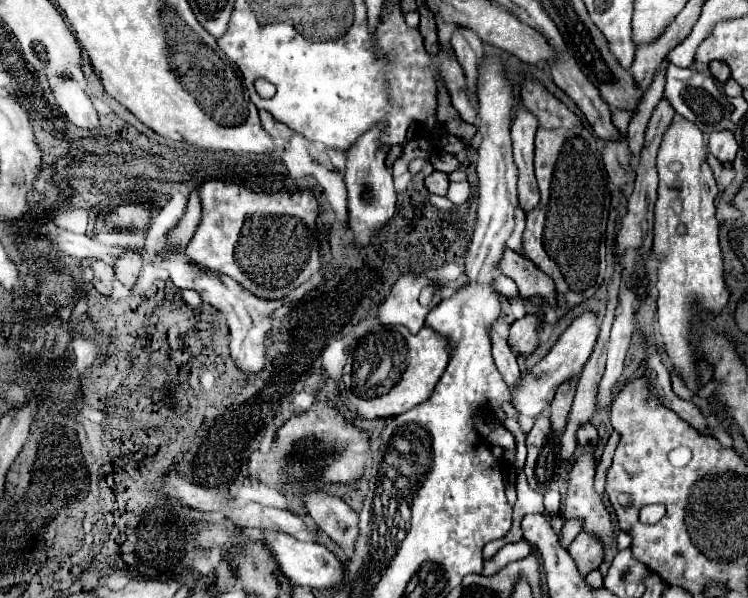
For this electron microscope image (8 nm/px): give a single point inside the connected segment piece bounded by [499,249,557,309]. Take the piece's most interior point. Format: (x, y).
(529, 279)

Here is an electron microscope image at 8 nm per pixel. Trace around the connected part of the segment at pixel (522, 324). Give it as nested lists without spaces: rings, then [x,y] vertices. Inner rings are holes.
[[[525,315],[523,319],[517,319],[509,329],[509,347],[517,355],[529,355],[537,347],[537,333],[539,333],[539,317],[537,315]]]

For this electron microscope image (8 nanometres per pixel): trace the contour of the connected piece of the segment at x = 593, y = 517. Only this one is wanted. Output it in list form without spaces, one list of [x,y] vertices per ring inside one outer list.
[[[591,453],[579,455],[579,459],[569,471],[569,487],[567,497],[563,501],[563,517],[565,519],[581,517],[585,521],[583,529],[597,535],[603,541],[603,545],[609,547],[615,533],[609,513],[605,511],[603,499],[593,489],[593,477],[595,477],[593,455]]]

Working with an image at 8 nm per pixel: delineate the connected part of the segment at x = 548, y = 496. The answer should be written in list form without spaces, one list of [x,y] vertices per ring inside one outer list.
[[[547,491],[547,493],[545,493],[545,507],[547,507],[547,511],[549,511],[551,515],[557,515],[559,505],[561,505],[561,495],[559,495],[559,491]]]

